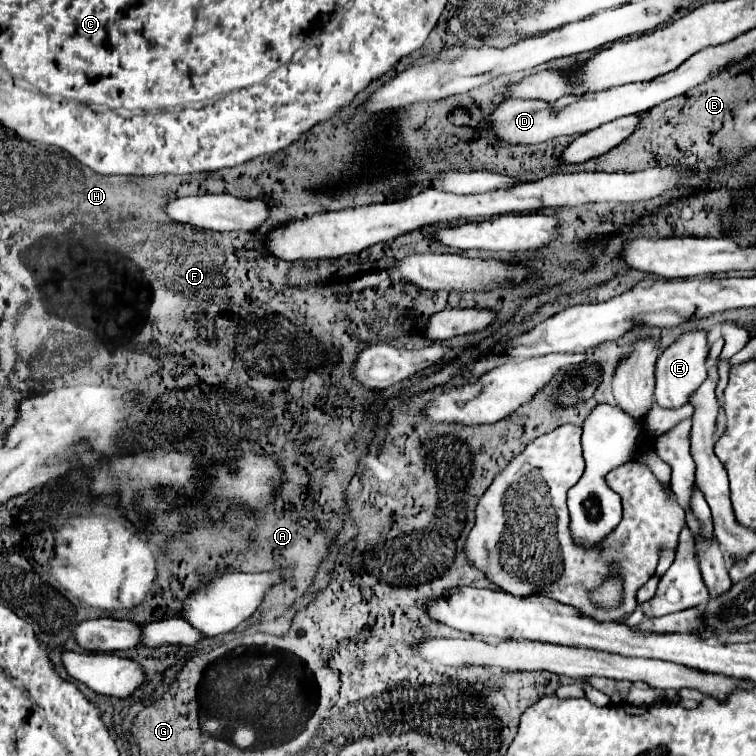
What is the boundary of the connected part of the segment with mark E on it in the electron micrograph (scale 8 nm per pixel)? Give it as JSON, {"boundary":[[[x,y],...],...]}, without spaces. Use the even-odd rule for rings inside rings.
{"boundary":[[[689,330],[663,350],[655,364],[655,402],[663,408],[679,408],[687,404],[687,396],[707,380],[709,342],[705,330]]]}

